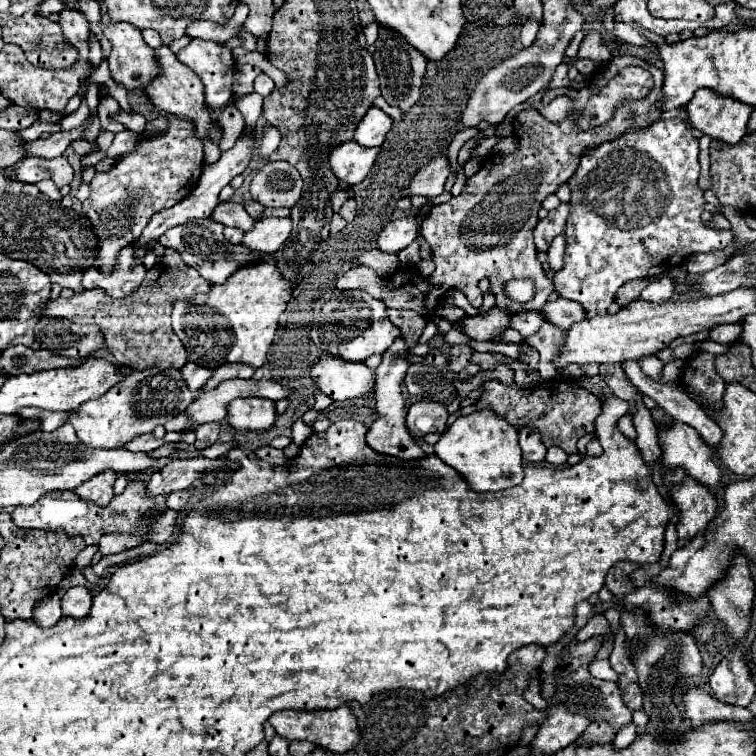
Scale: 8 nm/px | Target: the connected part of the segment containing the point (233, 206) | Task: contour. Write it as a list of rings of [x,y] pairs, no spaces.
[[[221,202],[215,206],[213,214],[209,216],[213,222],[219,222],[223,226],[233,226],[233,228],[241,228],[251,230],[253,228],[253,218],[249,218],[249,214],[245,212],[245,208],[237,202]]]

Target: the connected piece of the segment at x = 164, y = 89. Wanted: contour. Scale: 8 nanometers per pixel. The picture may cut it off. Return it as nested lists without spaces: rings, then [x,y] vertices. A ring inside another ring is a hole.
[[[167,46],[157,48],[157,56],[159,56],[159,64],[161,64],[161,76],[157,76],[149,84],[149,88],[145,88],[145,94],[163,112],[173,114],[173,116],[181,116],[181,118],[189,118],[195,124],[199,140],[211,140],[213,144],[219,144],[221,136],[223,136],[223,130],[211,118],[211,112],[209,112],[207,104],[205,104],[205,86],[203,86],[201,78],[197,74],[193,74],[193,70],[189,70],[185,64],[177,62],[175,54]]]

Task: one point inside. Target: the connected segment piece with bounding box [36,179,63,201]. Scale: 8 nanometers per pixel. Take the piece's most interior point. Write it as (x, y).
(47, 186)

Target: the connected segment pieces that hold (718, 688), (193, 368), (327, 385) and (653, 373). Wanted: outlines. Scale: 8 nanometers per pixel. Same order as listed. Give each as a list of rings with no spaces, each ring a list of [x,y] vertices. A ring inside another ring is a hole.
[[[733,644],[731,654],[723,658],[723,662],[715,668],[715,672],[709,678],[709,684],[713,694],[721,702],[735,706],[749,706],[755,696],[755,684],[741,656],[743,654],[737,650],[737,644]]]
[[[187,362],[187,364],[181,368],[181,374],[183,374],[189,390],[191,390],[191,392],[197,392],[197,390],[201,390],[201,388],[207,384],[207,380],[213,376],[213,370],[203,368],[203,366],[197,366],[195,362]]]
[[[321,356],[311,368],[311,380],[317,390],[337,402],[369,398],[375,370],[367,368],[363,362],[341,362],[333,356]]]
[[[645,356],[639,360],[641,362],[641,368],[645,370],[645,374],[649,378],[653,378],[655,382],[663,382],[661,380],[661,370],[663,370],[663,362],[657,358],[657,356]]]

